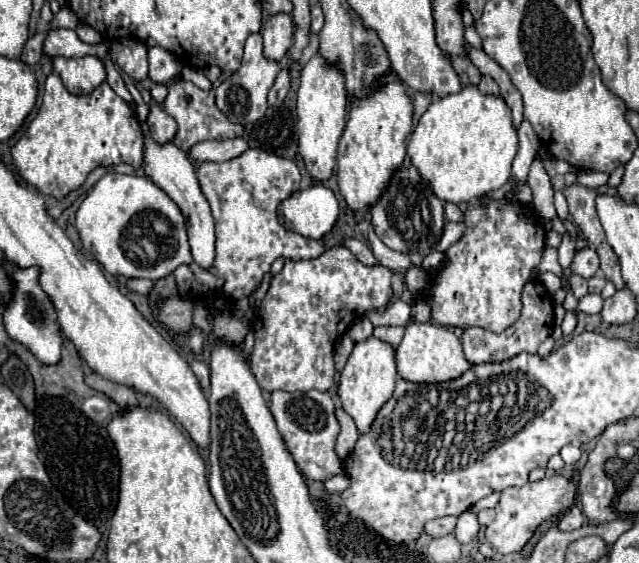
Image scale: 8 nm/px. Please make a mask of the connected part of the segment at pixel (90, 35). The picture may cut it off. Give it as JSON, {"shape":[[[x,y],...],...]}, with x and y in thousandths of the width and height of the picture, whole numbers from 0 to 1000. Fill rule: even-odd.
{"shape":[[[122,43],[122,46],[119,46],[119,60],[122,60],[122,67],[125,67],[128,75],[135,75],[135,78],[156,78],[156,75],[160,75],[160,64],[156,64],[147,50],[131,46],[131,43]]]}

